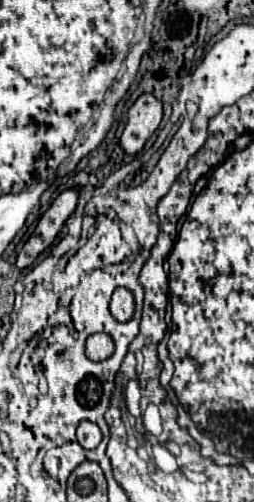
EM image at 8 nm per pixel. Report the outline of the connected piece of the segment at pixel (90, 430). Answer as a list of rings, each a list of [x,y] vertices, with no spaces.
[[[82,420],[76,428],[76,436],[78,436],[78,442],[88,448],[88,450],[94,450],[100,440],[102,440],[102,432],[100,428],[94,424],[94,422],[88,422],[88,420]]]

